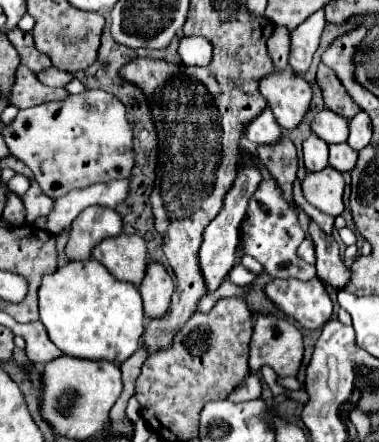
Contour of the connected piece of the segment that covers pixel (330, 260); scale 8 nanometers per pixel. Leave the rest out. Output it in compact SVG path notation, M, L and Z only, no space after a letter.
M310 220L308 232L314 240L316 246L316 268L318 268L318 278L338 290L342 290L350 282L350 270L346 264L340 260L338 254L338 244L332 236L324 234L318 224Z

